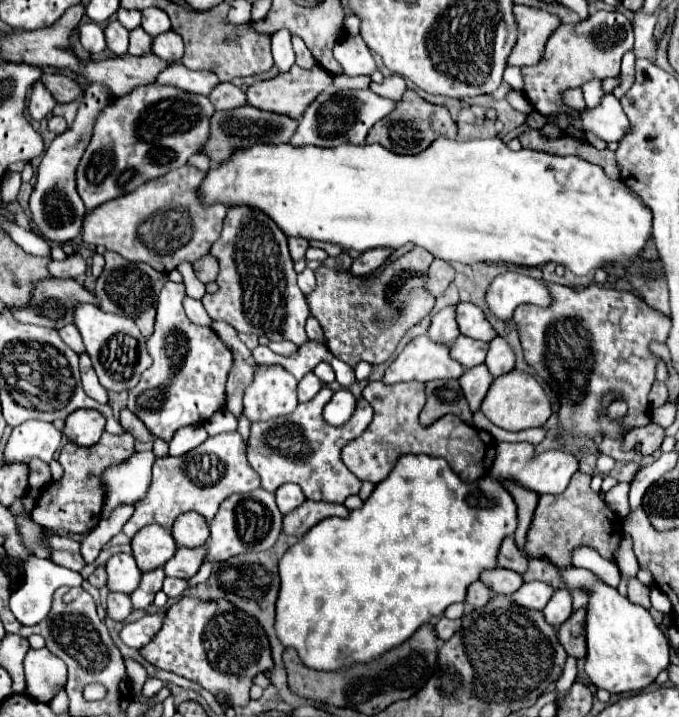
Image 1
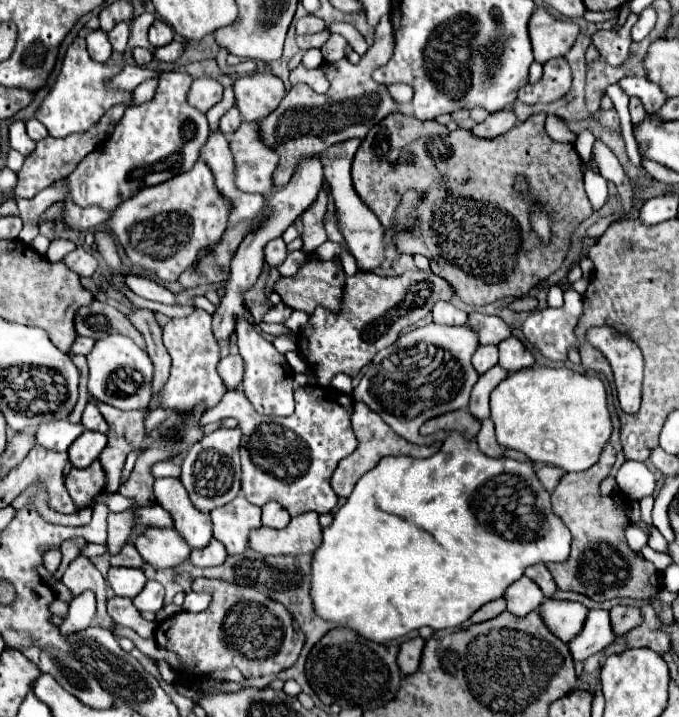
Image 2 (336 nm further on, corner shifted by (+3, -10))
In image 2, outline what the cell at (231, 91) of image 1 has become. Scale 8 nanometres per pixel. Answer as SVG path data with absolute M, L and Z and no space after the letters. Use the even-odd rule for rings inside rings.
M231 107L231 109L221 117L221 121L219 121L219 129L221 129L221 133L225 133L225 135L235 133L235 131L239 129L239 125L241 125L241 113L239 113L237 107Z

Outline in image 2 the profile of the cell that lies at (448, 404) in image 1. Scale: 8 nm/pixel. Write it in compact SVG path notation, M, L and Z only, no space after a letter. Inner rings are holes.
M459 409L459 411L443 413L439 417L429 419L427 423L423 423L421 435L431 435L439 429L447 429L447 431L459 431L463 437L473 439L477 435L479 427L481 427L479 419L473 419L473 415L467 409Z

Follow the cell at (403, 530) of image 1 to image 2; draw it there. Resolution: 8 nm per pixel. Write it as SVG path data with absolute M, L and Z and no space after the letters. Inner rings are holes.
M451 435L445 439L441 449L427 459L411 459L411 457L383 457L383 461L371 469L367 475L363 475L351 497L339 511L335 513L335 519L329 527L323 529L323 543L313 553L311 561L311 601L313 611L325 621L337 623L341 627L347 627L355 631L357 635L363 635L365 639L373 643L387 643L393 639L399 639L407 635L409 631L415 631L423 625L433 627L435 631L447 629L447 627L459 627L463 621L469 619L483 603L489 603L493 599L503 597L505 589L517 581L525 567L535 563L549 563L549 561L565 561L569 557L569 541L571 533L563 523L559 523L559 517L551 511L551 495L541 487L541 483L535 477L535 467L529 463L519 463L509 457L503 459L491 459L483 455L475 443L475 439L467 441L463 435Z

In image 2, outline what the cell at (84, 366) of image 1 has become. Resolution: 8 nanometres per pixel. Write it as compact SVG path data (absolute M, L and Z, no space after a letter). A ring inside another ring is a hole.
M91 397L85 411L83 411L83 427L85 429L91 429L91 431L99 431L99 433L107 433L107 421L103 419L99 407L97 407L97 401Z

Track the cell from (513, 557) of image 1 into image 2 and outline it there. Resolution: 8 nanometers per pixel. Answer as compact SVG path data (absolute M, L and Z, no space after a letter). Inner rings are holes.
M531 565L531 567L525 569L525 575L529 579L533 579L541 587L541 591L545 593L545 597L551 597L555 593L555 589L557 589L555 581L553 581L551 573L545 569L545 565Z

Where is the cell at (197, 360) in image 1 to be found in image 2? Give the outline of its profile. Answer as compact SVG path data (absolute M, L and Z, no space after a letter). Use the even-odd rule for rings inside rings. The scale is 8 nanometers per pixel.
M197 309L189 317L167 321L167 325L163 327L163 343L173 359L173 365L169 381L157 395L159 407L163 407L169 415L193 415L199 405L205 405L207 409L215 407L227 393L227 389L217 373L221 355L219 341L211 331L211 315L203 309Z

